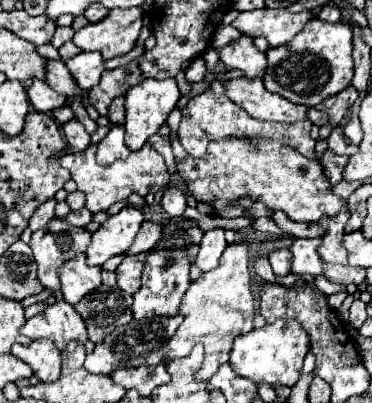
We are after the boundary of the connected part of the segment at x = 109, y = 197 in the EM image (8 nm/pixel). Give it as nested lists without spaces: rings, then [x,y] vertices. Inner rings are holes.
[[[146,143],[140,151],[134,151],[128,159],[124,161],[114,161],[112,165],[98,165],[96,163],[96,145],[90,145],[82,153],[70,153],[60,159],[60,163],[72,173],[72,179],[78,185],[78,191],[86,195],[86,209],[90,213],[106,211],[110,209],[116,201],[122,201],[130,197],[132,193],[138,195],[148,195],[148,193],[158,193],[164,189],[170,181],[170,175],[164,165],[164,157],[152,149],[150,143]]]

